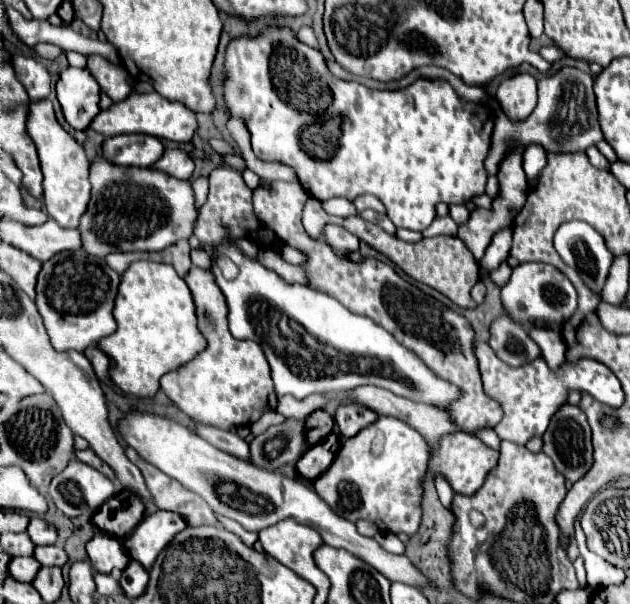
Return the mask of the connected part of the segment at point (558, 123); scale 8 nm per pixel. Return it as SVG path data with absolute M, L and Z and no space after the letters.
M565 66L553 76L545 76L539 80L539 102L525 120L515 122L505 112L501 110L497 112L493 130L493 148L489 150L489 160L485 160L485 164L487 172L497 176L497 168L505 158L505 154L509 152L509 144L517 144L521 148L541 144L553 152L577 152L597 144L599 140L603 140L603 134L597 120L593 78L577 68Z

